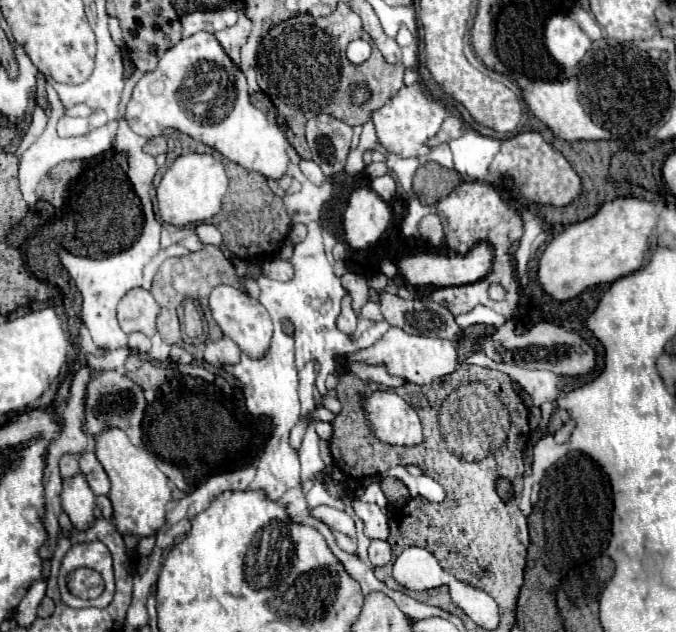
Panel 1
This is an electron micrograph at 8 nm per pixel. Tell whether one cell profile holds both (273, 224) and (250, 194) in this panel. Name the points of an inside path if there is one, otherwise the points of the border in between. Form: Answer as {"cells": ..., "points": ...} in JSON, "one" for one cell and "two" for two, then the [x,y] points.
{"cells":"one","points":[[266,209]]}

